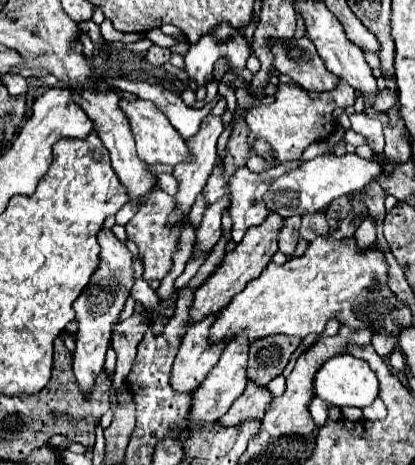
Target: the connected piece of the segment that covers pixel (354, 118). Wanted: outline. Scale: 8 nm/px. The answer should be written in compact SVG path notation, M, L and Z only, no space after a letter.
M352 113L350 115L350 123L352 129L364 137L370 139L370 147L380 155L384 151L384 133L382 133L382 125L380 121L372 121L368 117L364 117L364 113Z

